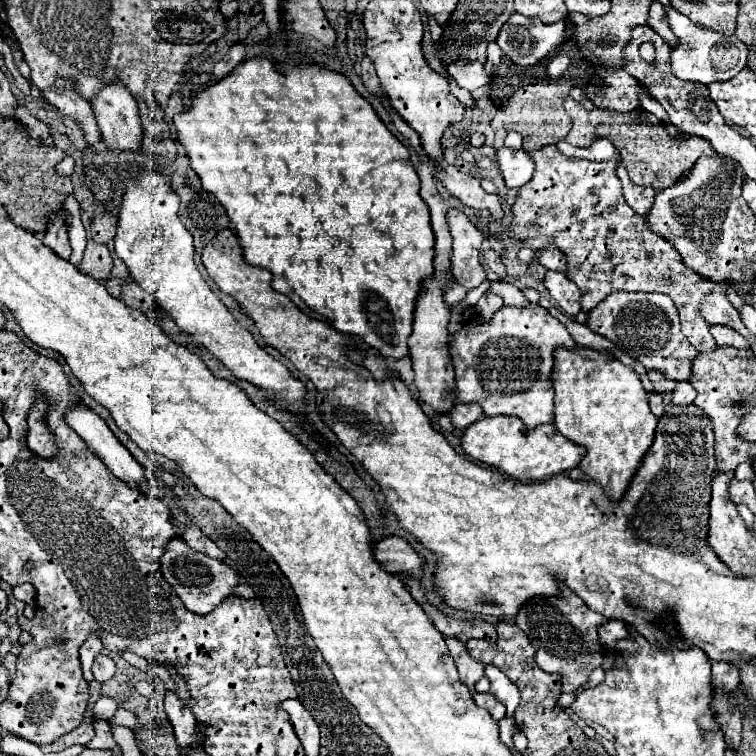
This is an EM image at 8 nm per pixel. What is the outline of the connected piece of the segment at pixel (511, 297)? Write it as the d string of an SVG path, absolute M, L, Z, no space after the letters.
M498 281L490 287L492 293L500 295L504 299L504 305L528 305L530 301L520 293L520 289L514 283L508 281Z

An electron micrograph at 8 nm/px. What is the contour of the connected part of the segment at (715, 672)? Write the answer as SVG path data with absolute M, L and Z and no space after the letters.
M712 663L712 687L720 693L732 693L740 683L738 667L732 663Z

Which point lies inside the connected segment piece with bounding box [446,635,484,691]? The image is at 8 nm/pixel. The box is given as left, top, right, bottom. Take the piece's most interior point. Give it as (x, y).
(470, 670)

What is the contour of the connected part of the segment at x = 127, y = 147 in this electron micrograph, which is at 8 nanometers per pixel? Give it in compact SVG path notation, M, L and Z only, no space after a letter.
M122 83L104 87L94 99L94 115L102 133L102 143L110 151L136 151L144 141L140 111Z

